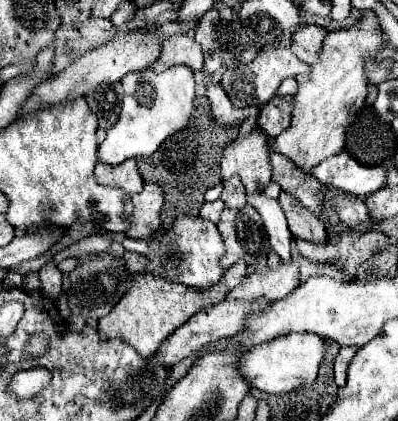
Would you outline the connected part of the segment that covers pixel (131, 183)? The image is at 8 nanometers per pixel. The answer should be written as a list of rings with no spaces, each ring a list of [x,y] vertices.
[[[127,160],[119,166],[95,166],[95,178],[103,186],[117,186],[123,188],[127,194],[139,194],[143,190],[143,178],[139,176],[137,162]]]

